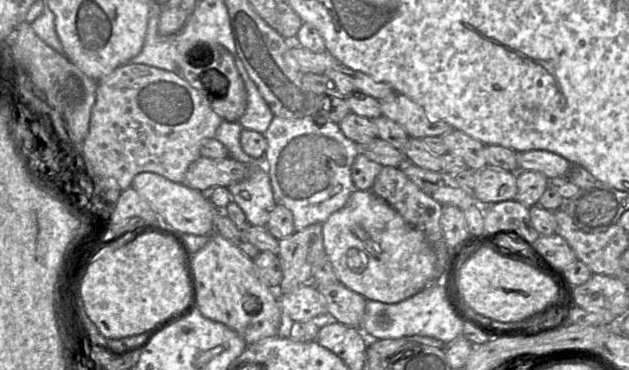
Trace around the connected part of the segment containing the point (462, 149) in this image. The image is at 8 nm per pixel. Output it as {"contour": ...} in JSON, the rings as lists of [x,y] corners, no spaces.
{"contour":[[[459,130],[441,136],[447,153],[461,157],[473,170],[481,170],[488,166],[485,157],[485,145]]]}

